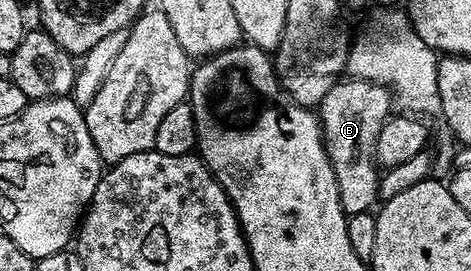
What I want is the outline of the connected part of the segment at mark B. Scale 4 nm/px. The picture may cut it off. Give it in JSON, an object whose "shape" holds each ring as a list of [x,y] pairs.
{"shape":[[[344,78],[333,82],[332,88],[322,97],[318,104],[318,118],[320,133],[338,181],[340,204],[345,215],[350,216],[372,211],[372,202],[378,199],[382,175],[376,161],[376,141],[390,115],[390,91],[370,80]]]}

